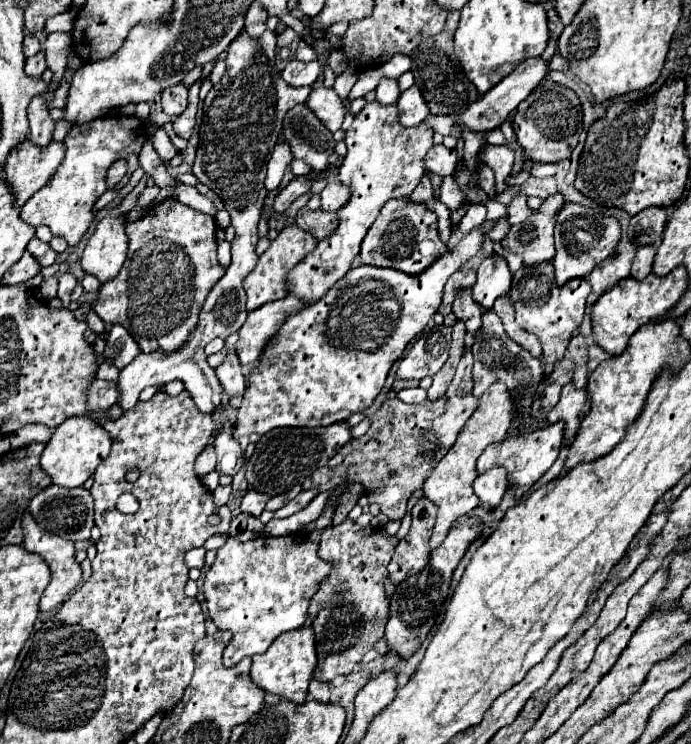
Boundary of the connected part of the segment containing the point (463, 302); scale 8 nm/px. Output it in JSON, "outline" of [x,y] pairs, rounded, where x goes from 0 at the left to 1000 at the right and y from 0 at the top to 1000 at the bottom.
{"outline":[[[669,388],[663,391],[657,410],[654,410],[654,421],[671,431],[674,442],[680,450],[692,448],[695,437],[698,437],[698,415],[695,410],[689,410],[689,405],[683,402],[683,388]]]}

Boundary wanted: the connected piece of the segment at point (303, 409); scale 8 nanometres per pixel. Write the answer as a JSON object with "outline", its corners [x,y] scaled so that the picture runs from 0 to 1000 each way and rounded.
{"outline":[[[709,297],[698,300],[695,305],[683,308],[660,332],[660,337],[648,337],[643,345],[637,345],[637,351],[625,353],[625,359],[619,359],[619,367],[611,367],[608,372],[596,372],[596,370],[588,370],[588,367],[579,367],[573,362],[550,362],[550,359],[538,359],[538,356],[521,356],[521,359],[512,359],[507,362],[492,378],[489,378],[489,388],[480,386],[478,394],[472,399],[466,399],[463,405],[446,410],[443,415],[437,415],[434,421],[428,421],[425,426],[417,426],[417,431],[408,437],[408,442],[399,448],[394,464],[388,464],[382,480],[365,493],[362,499],[362,515],[353,526],[353,539],[350,539],[350,547],[344,550],[344,569],[342,569],[342,590],[347,590],[350,585],[365,585],[365,582],[373,582],[373,585],[385,585],[388,579],[399,577],[399,574],[475,574],[480,569],[489,569],[489,566],[501,566],[509,555],[518,555],[518,552],[527,552],[530,547],[538,544],[538,539],[544,536],[544,531],[553,526],[556,520],[556,512],[562,507],[562,499],[564,493],[570,491],[570,485],[579,483],[582,472],[588,469],[588,464],[616,440],[616,434],[622,431],[622,426],[634,418],[637,407],[640,407],[640,394],[643,394],[643,383],[648,378],[648,372],[666,362],[669,353],[674,353],[680,345],[686,345],[695,332],[698,332],[698,324],[700,324],[700,308],[712,302]]]}

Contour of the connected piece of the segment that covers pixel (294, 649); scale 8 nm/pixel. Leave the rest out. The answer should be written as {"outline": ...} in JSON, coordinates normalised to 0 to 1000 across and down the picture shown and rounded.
{"outline":[[[434,843],[417,851],[408,851],[385,878],[365,883],[365,915],[388,931],[411,937],[425,945],[440,945],[446,937],[446,918],[457,899],[457,867],[454,867],[454,848],[449,843]]]}

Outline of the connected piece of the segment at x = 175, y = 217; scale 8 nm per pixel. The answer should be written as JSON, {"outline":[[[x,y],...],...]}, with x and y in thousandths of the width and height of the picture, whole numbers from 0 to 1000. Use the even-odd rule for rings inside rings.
{"outline":[[[252,265],[226,273],[223,278],[217,278],[217,284],[208,286],[208,292],[182,300],[182,316],[188,329],[185,348],[177,364],[171,367],[168,378],[148,383],[145,405],[139,405],[136,418],[145,423],[151,434],[174,434],[177,440],[182,440],[205,472],[211,472],[211,456],[217,456],[217,448],[246,448],[258,442],[263,434],[269,434],[269,429],[287,429],[298,397],[324,370],[324,362],[318,362],[318,353],[313,348],[310,313],[313,313],[310,292],[275,281],[260,270],[255,270]]]}

